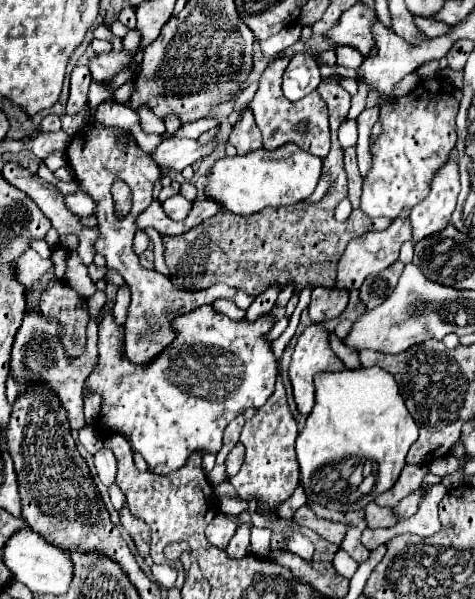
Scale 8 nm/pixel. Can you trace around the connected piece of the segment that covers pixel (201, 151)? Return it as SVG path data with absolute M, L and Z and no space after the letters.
M167 138L163 140L157 150L151 154L151 158L155 160L157 166L167 166L171 170L181 172L187 166L193 166L197 160L207 158L215 148L217 148L217 138L213 138L207 144L199 144L197 140L189 140L189 138Z

